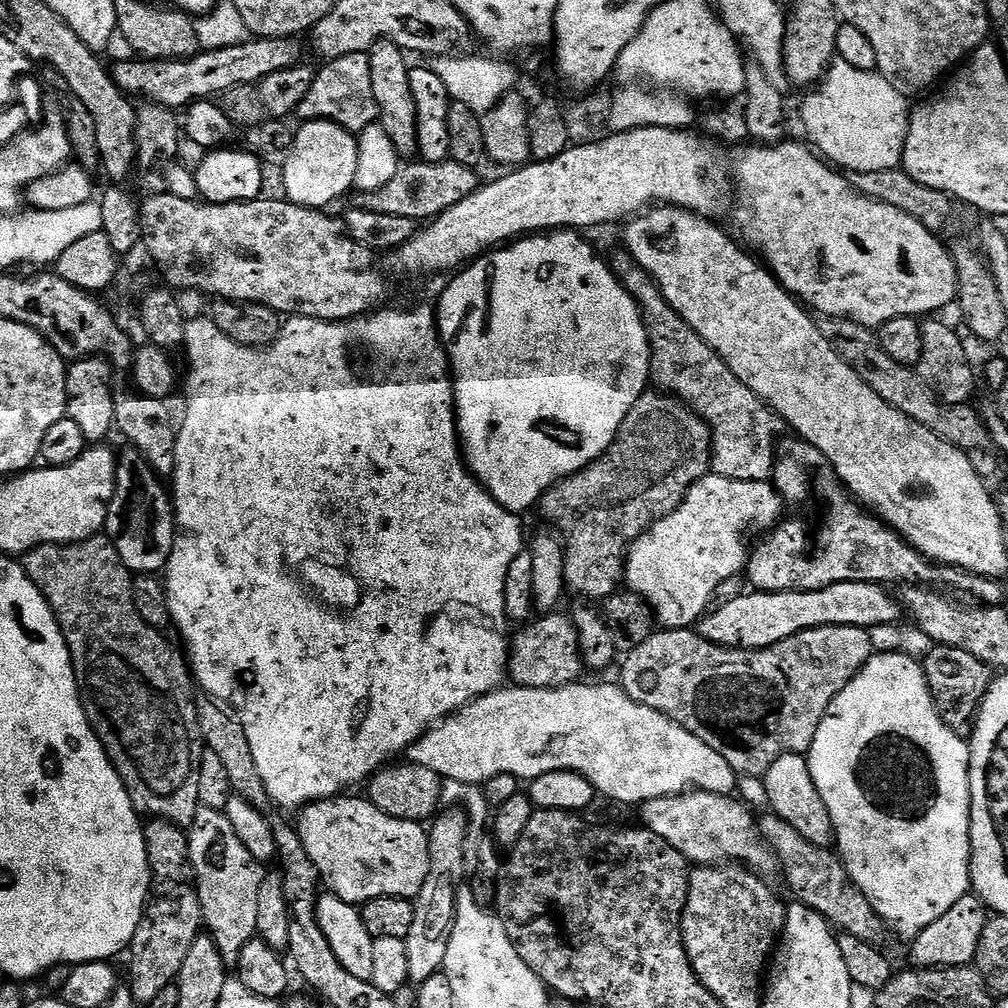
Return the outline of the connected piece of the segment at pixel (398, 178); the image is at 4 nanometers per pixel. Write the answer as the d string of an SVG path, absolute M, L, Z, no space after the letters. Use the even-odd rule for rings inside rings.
M451 158L437 164L408 162L396 171L386 186L373 192L360 192L354 204L357 208L374 210L378 214L395 214L402 218L414 218L418 222L431 222L450 210L450 206L458 206L458 202L476 192L482 183L481 177L476 175L477 169L462 166Z

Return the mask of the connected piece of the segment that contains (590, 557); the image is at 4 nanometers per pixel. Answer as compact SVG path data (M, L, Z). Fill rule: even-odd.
M659 390L644 391L630 414L626 414L614 443L590 466L567 476L544 493L538 505L539 511L544 511L545 518L557 529L552 528L566 541L567 591L577 592L588 602L603 602L617 592L624 584L624 564L632 544L656 520L669 516L696 481L709 475L711 467L712 431L707 422L675 396Z

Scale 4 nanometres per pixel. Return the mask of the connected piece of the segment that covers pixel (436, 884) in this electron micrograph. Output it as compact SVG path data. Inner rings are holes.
M449 807L431 821L428 832L430 866L426 882L422 882L422 890L414 898L414 923L410 925L410 934L404 937L406 959L410 966L408 978L413 985L419 986L426 982L426 978L441 971L446 962L446 950L450 946L450 934L456 921L456 894L465 883L469 871L466 862L467 845L468 816L463 810Z

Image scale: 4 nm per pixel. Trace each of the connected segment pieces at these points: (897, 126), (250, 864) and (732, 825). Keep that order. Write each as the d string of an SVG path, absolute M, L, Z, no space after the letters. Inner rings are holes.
M837 59L829 67L824 79L805 96L808 97L800 104L800 124L808 135L807 143L829 165L848 174L894 170L901 167L904 159L904 143L908 133L910 104L904 95L894 90L894 86L890 86L890 82L886 82L886 78L879 72L854 70L854 66L846 66L846 62Z
M201 807L197 812L194 822L187 829L190 858L188 859L191 871L194 873L194 887L198 898L202 902L204 915L204 928L207 935L218 946L225 964L235 966L242 954L246 942L257 939L256 927L258 926L258 890L262 890L266 872L259 862L242 846L241 839L230 822L227 811L219 808Z
M682 792L679 796L663 796L648 800L639 809L643 827L650 829L658 838L670 842L674 850L681 852L686 859L696 866L719 866L729 862L735 862L756 873L757 876L772 882L775 876L779 877L782 865L776 859L776 855L770 850L770 846L760 833L760 825L757 817L752 817L748 808L743 808L732 796L719 796L713 792Z

